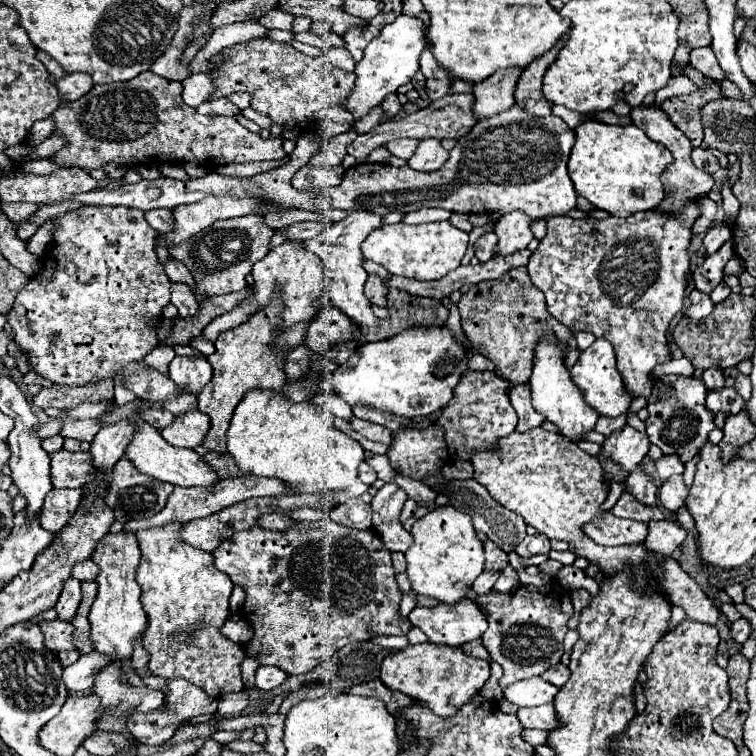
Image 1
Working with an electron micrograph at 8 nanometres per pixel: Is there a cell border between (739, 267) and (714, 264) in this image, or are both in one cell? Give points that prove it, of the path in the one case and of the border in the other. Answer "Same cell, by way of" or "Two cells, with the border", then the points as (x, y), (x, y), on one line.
Two cells, with the border (723, 276), (724, 266), (735, 255)

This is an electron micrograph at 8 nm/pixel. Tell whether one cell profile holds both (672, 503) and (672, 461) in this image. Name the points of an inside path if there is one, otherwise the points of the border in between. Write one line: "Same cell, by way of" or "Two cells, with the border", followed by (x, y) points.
Two cells, with the border (660, 482), (668, 480), (668, 478), (670, 478), (670, 476), (673, 475), (682, 475)

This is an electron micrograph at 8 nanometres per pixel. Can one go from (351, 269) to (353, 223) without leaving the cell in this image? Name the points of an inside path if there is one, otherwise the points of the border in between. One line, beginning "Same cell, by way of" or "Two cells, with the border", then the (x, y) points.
Same cell, by way of (354, 246)

